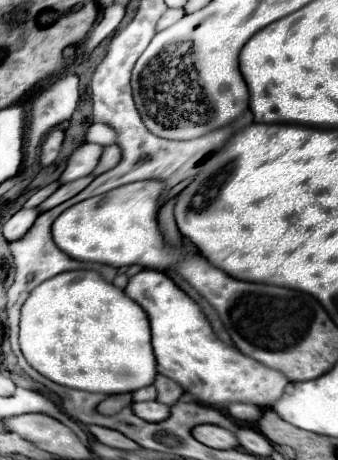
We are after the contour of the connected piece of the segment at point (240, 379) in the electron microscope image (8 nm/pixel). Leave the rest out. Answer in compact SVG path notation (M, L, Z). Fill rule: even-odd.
M142 270L130 278L124 292L138 302L150 318L158 372L182 384L182 388L200 402L218 410L224 410L232 402L250 402L260 408L270 408L290 384L282 372L262 366L254 362L254 358L246 358L238 348L218 340L194 300L164 272Z

